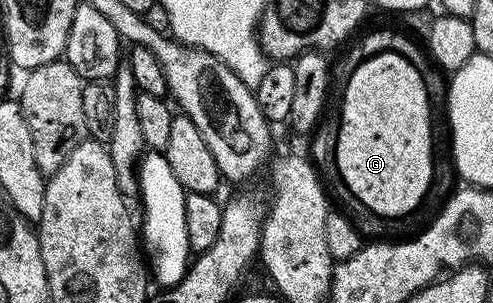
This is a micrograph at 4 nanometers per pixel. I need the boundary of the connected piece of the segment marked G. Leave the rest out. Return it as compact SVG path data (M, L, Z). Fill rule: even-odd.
M377 53L361 61L345 78L346 94L342 97L342 126L338 129L336 150L338 170L356 199L382 219L412 212L425 199L434 177L435 134L430 120L430 96L426 93L422 69L412 62L410 57L401 57L399 53Z

